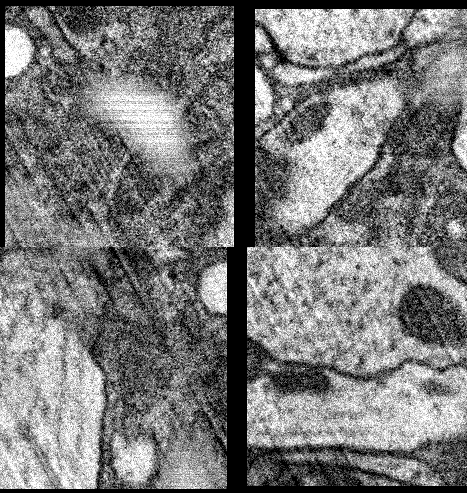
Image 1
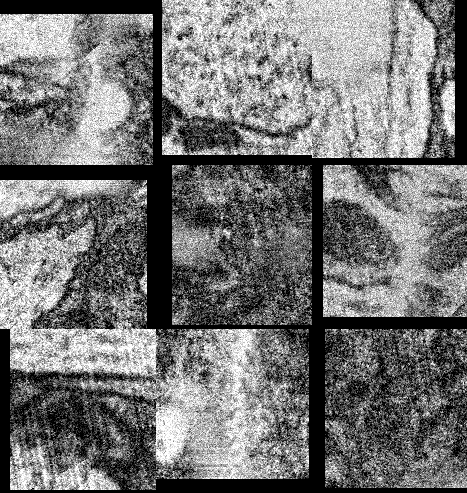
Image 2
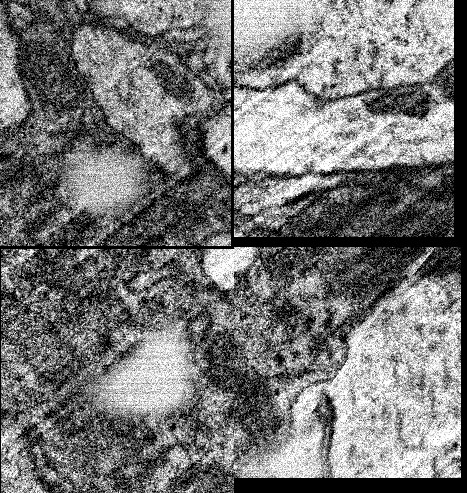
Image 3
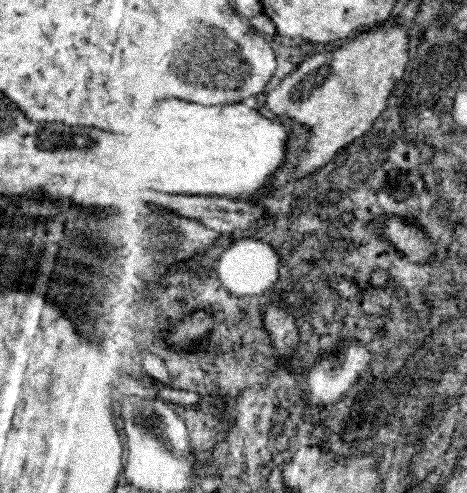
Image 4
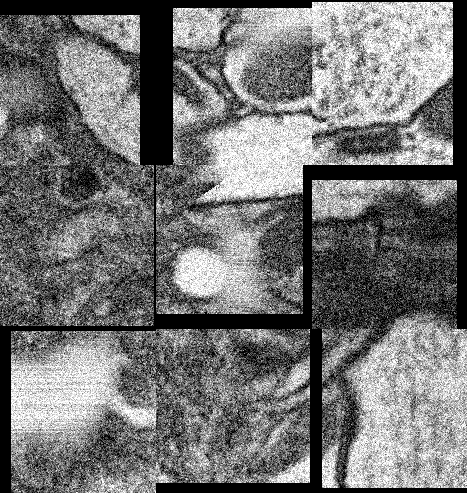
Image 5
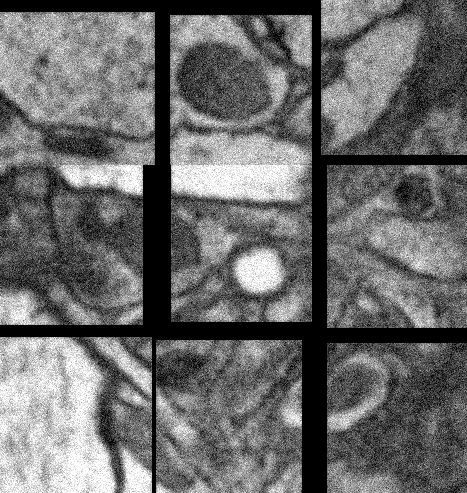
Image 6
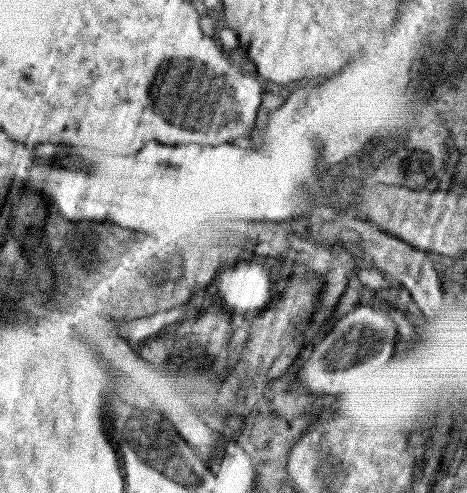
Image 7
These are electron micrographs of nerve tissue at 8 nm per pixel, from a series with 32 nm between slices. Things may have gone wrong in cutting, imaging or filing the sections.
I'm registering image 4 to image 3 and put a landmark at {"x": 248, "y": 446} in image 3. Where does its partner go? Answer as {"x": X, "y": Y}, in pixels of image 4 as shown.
{"x": 226, "y": 467}

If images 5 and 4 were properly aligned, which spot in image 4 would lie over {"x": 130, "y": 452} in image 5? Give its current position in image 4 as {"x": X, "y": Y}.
{"x": 337, "y": 430}

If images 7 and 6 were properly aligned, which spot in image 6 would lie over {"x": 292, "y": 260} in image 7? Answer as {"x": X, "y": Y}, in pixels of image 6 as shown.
{"x": 306, "y": 244}

